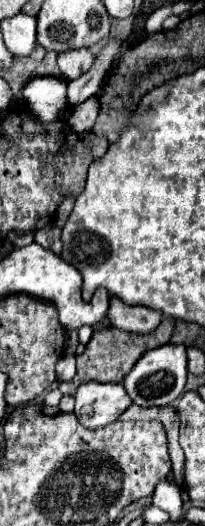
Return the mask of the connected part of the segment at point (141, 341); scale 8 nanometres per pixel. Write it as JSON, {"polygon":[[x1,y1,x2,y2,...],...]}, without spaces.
{"polygon":[[164,318,164,320,160,322,160,326,158,326,154,332,146,334,146,336,142,336,142,334,128,334,128,336,124,338,126,342,122,342,122,344,120,344,120,342,118,342,118,344,112,344,112,328,102,328,102,330,98,330,98,332,94,332,94,334,100,334,102,340,104,340,102,346,98,346,102,352,94,352,94,354,92,354,92,344,88,344,86,350,84,350,84,354,76,356,76,376,74,376,70,382,60,384,60,386,58,386,60,392,72,396,72,394,76,392,76,388,78,388,82,382,88,382,88,380,96,380,96,382,122,382,124,376,134,368,134,364,136,364,138,358,142,356,144,348,146,348,146,352,148,352,148,350,152,350,152,348,160,348,160,346,168,344,170,338,172,338,172,332,174,332,174,320,172,320,172,318]]}

